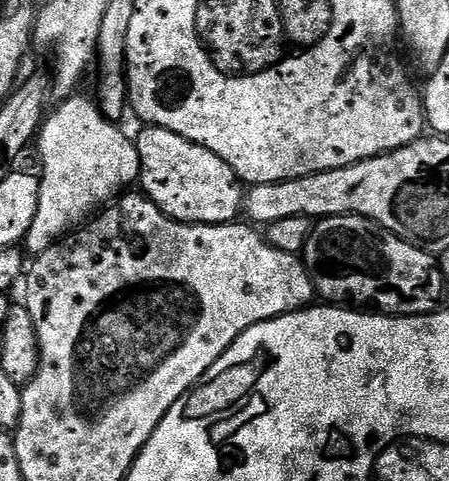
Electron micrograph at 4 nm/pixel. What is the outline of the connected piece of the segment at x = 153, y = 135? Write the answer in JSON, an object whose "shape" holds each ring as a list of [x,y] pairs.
{"shape":[[[147,125],[142,129],[146,130],[136,134],[136,145],[142,169],[140,190],[145,197],[178,222],[219,226],[239,217],[244,206],[243,183],[216,152],[159,126]]]}

